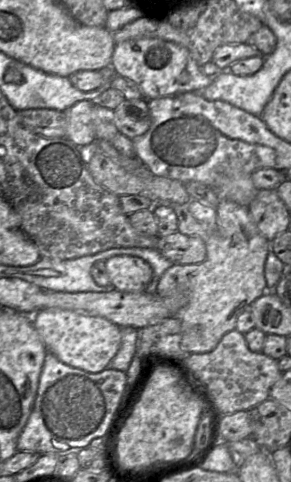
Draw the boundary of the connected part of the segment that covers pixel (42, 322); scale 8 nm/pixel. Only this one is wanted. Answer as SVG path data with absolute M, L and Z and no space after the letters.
M40 309L32 323L47 351L63 363L90 373L108 368L121 344L121 327L100 316L91 316L66 309Z

